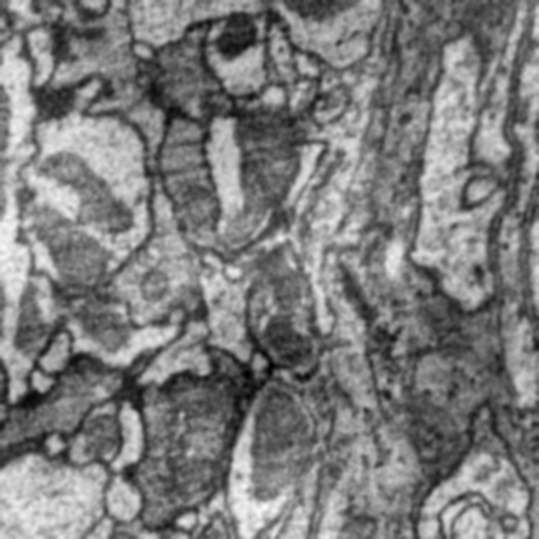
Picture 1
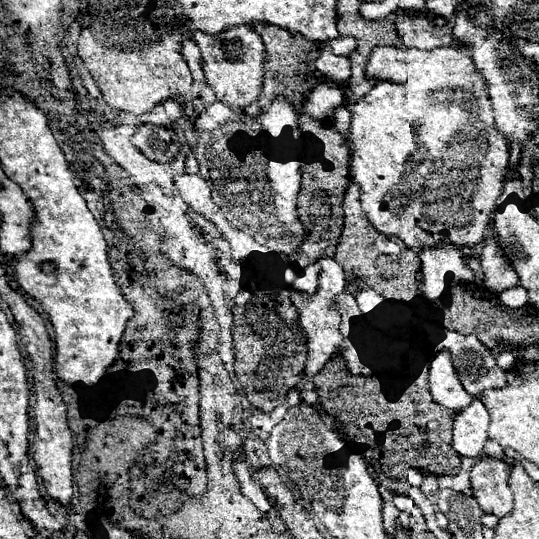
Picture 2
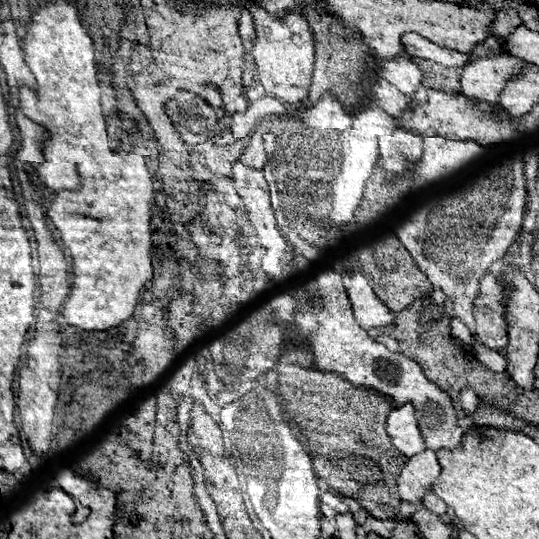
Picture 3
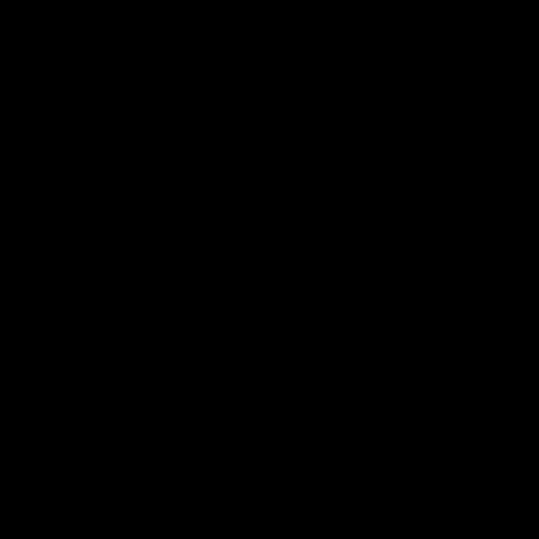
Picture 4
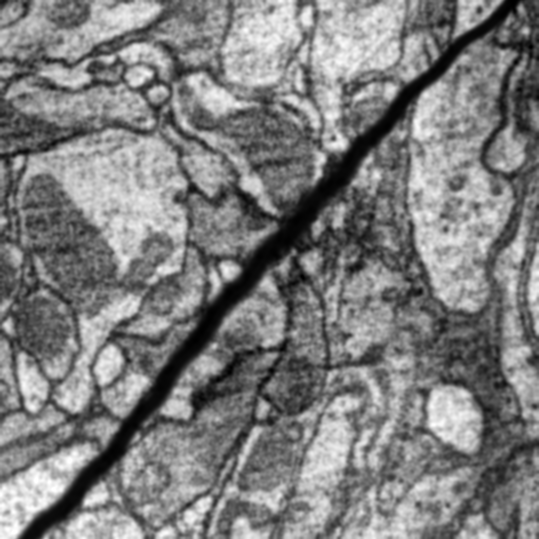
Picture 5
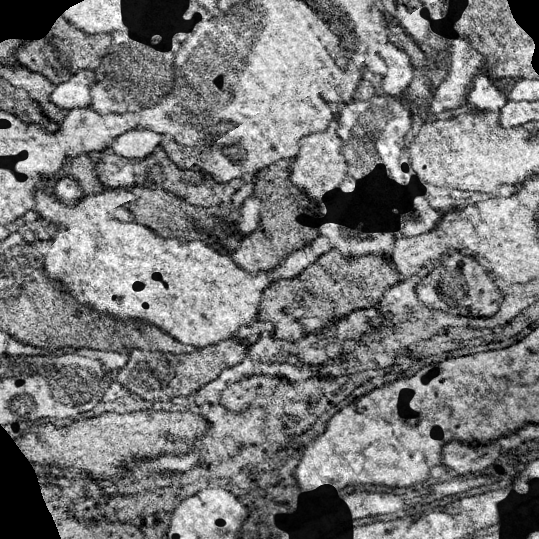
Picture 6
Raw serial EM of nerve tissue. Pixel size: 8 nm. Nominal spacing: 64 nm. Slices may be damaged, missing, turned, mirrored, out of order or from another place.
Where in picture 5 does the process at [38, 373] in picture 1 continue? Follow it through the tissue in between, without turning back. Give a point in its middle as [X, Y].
[100, 212]

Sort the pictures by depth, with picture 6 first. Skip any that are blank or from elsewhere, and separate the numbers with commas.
6, 5, 3, 2, 1

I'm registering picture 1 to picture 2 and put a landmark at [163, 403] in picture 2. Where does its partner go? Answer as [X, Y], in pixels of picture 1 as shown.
[405, 353]

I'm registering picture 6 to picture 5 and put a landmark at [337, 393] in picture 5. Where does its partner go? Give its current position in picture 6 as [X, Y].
[170, 410]

